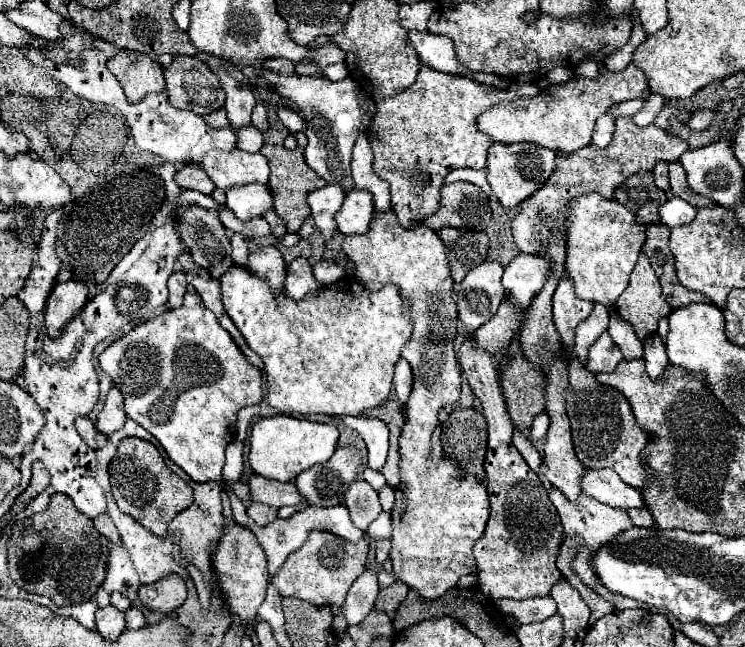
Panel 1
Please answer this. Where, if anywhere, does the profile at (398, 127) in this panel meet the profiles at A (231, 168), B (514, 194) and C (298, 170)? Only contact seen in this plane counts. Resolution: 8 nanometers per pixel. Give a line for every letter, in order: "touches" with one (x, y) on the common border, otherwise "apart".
A: apart
B: touches (487, 155)
C: apart

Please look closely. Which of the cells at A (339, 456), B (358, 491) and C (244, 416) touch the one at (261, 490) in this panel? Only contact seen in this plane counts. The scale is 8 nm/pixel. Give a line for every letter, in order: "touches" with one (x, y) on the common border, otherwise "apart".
A: touches (299, 493)
B: apart
C: apart

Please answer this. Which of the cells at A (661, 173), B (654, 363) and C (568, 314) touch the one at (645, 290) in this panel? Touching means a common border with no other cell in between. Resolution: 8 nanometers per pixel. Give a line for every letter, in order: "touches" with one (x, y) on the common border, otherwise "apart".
A: apart
B: touches (649, 334)
C: apart

